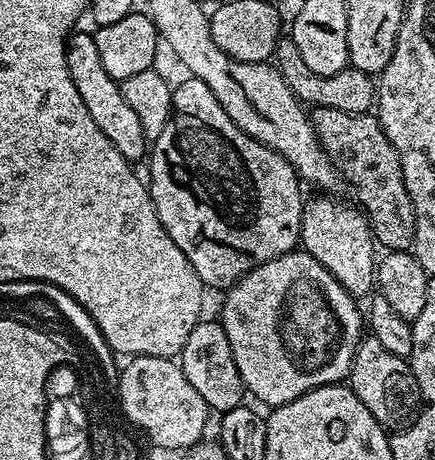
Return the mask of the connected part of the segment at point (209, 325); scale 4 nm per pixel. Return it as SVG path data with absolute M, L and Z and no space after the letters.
M203 319L192 327L192 335L188 335L188 343L184 343L180 354L180 364L184 379L196 387L200 399L204 399L206 406L215 414L227 413L243 404L247 396L246 384L240 379L236 359L232 359L232 343L228 343L221 320Z

